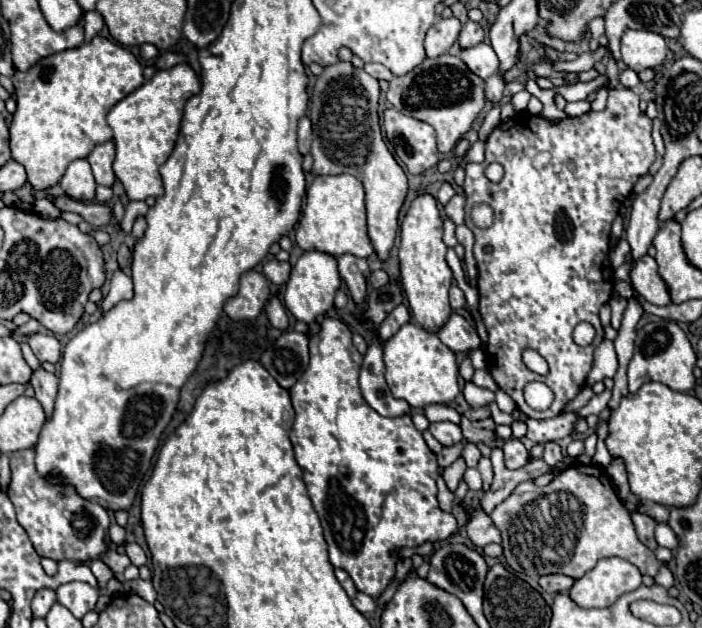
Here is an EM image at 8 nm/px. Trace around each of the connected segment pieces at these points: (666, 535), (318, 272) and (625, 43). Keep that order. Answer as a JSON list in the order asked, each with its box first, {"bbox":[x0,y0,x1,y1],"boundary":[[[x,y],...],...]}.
[{"bbox":[656,523,678,551],"boundary":[[[664,523],[656,525],[656,541],[658,541],[660,547],[668,547],[672,551],[678,549],[678,537],[676,537],[676,533],[668,525],[664,525]]]},{"bbox":[284,251,340,323],"boundary":[[[306,251],[300,255],[300,259],[296,261],[296,265],[292,267],[290,279],[286,283],[286,291],[284,294],[284,304],[288,307],[288,311],[304,323],[312,323],[318,315],[326,313],[328,309],[334,307],[334,295],[340,289],[340,273],[338,273],[338,261],[336,257],[332,257],[330,253],[322,253],[322,251]]]},{"bbox":[620,31,666,73],"boundary":[[[626,31],[620,39],[620,51],[622,61],[634,69],[636,73],[662,65],[666,57],[666,43],[662,35],[656,35],[652,31]]]}]

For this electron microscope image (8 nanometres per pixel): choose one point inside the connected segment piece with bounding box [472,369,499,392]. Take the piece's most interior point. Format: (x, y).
(483, 379)

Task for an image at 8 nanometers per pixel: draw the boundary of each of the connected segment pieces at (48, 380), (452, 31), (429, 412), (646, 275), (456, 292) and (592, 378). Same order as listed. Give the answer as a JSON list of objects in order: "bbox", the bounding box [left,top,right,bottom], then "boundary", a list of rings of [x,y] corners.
[{"bbox":[30,367,58,419],"boundary":[[[40,367],[40,371],[32,373],[30,385],[34,387],[36,399],[44,407],[46,417],[50,419],[52,413],[54,413],[54,401],[56,401],[56,393],[58,393],[58,377],[54,373],[48,373],[48,371],[44,371]]]},{"bbox":[424,17,460,59],"boundary":[[[456,17],[450,19],[438,19],[426,33],[424,39],[424,49],[426,49],[426,57],[436,59],[444,53],[448,53],[448,49],[454,45],[454,41],[458,39],[460,33],[460,21]]]},{"bbox":[424,405,460,425],"boundary":[[[428,405],[424,407],[424,415],[428,417],[428,421],[452,421],[460,425],[460,415],[448,405]]]},{"bbox":[630,255,670,305],"boundary":[[[644,255],[634,263],[630,273],[634,289],[652,305],[670,305],[670,291],[666,281],[658,273],[658,265],[650,255]]]},{"bbox":[450,285,466,311],"boundary":[[[452,285],[450,287],[450,307],[456,311],[456,309],[460,309],[460,307],[466,307],[466,299],[464,299],[464,293],[462,293],[462,289],[460,287],[456,287],[456,285]]]},{"bbox":[588,339,618,387],"boundary":[[[604,339],[594,351],[594,365],[588,375],[588,385],[592,387],[596,381],[602,381],[604,377],[612,377],[616,369],[618,369],[618,359],[614,351],[614,343]]]}]

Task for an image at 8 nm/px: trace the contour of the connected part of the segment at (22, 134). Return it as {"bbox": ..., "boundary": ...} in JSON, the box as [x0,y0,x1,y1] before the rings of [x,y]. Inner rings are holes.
{"bbox":[10,37,144,191],"boundary":[[[94,37],[90,43],[84,43],[76,49],[66,49],[62,53],[40,59],[26,73],[16,71],[12,81],[18,97],[16,113],[10,123],[12,159],[26,169],[28,183],[36,191],[44,191],[48,187],[54,187],[60,181],[68,163],[72,163],[74,159],[86,159],[96,145],[112,139],[112,129],[106,123],[108,111],[120,99],[130,95],[134,89],[138,89],[144,83],[144,77],[142,77],[142,67],[138,57],[134,57],[128,49],[120,47],[110,39]]]}

